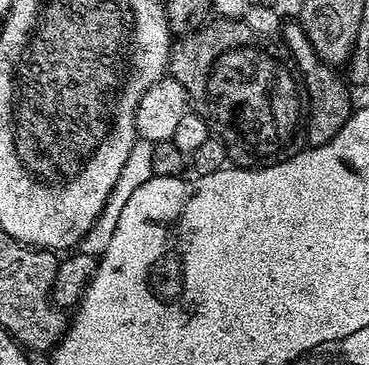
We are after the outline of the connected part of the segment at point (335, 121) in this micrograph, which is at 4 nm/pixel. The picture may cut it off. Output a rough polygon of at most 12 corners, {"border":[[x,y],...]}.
{"border":[[284,22],[305,88],[306,138],[341,133],[353,104],[345,79],[319,58],[302,23]]}

